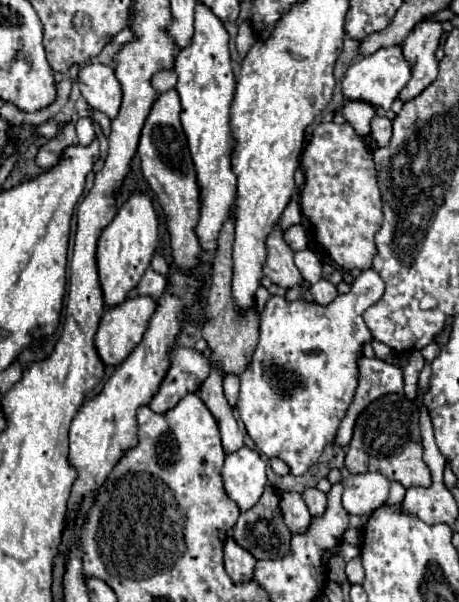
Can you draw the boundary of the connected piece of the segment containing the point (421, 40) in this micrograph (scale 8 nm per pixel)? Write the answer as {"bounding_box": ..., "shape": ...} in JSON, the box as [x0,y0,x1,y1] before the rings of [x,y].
{"bounding_box":[400,20,442,102],"shape":[[[422,20],[416,24],[412,34],[404,40],[404,58],[410,64],[412,78],[402,88],[400,100],[408,102],[426,90],[438,76],[438,60],[434,56],[442,36],[442,26],[438,22]]]}

